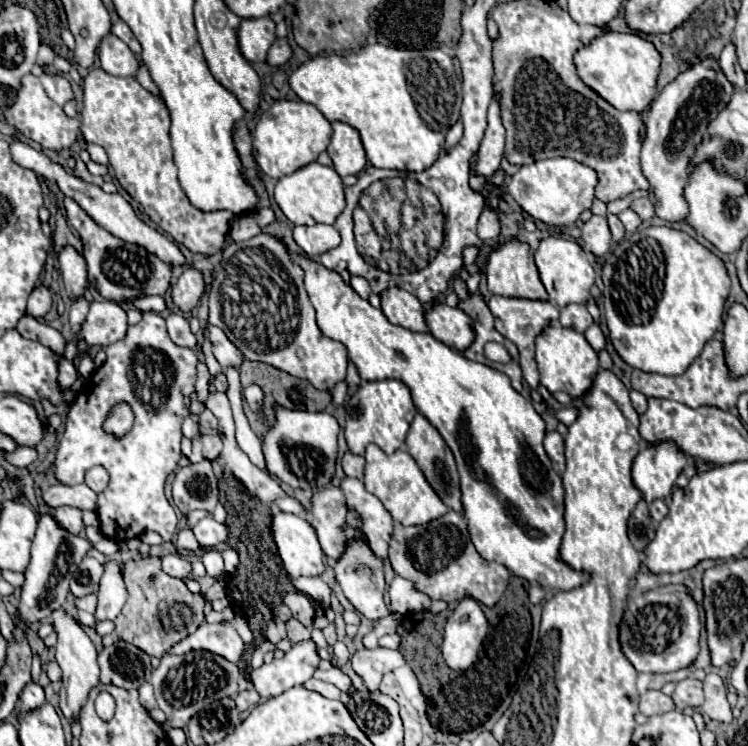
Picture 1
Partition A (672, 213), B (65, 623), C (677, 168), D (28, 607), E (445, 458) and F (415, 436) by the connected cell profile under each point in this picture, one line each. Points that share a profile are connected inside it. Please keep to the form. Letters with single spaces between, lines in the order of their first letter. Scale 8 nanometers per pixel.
A C
B
D
E F

